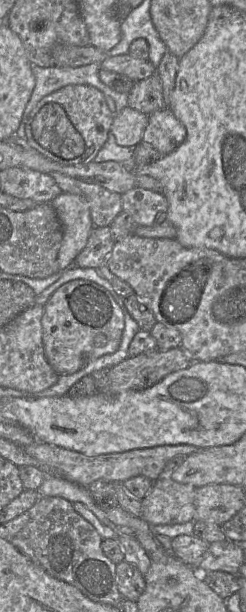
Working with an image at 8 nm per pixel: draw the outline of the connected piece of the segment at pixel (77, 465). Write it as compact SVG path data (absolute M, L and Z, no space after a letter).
M36 441L22 448L27 454L37 459L44 466L55 471L59 476L83 487L88 487L92 482L99 479L109 482L124 482L127 479L140 475L155 482L163 475L166 475L164 474L164 468L170 459L177 455L190 455L198 450L197 447L192 445L178 444L134 449L121 453L87 456L80 452L41 441Z

